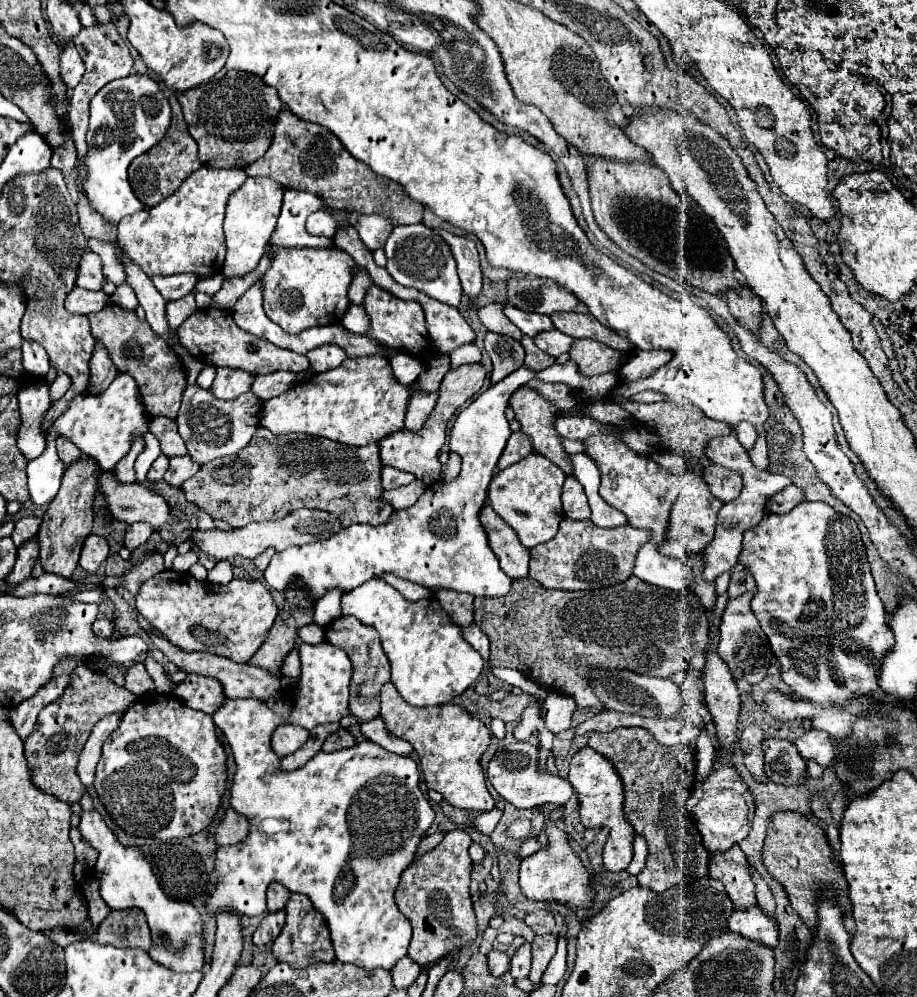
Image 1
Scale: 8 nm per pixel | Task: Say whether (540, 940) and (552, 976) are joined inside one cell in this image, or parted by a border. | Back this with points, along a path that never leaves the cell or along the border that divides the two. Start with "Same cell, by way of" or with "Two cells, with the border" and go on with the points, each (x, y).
Two cells, with the border (541, 984), (543, 973), (545, 973), (551, 959), (555, 956), (558, 936)

